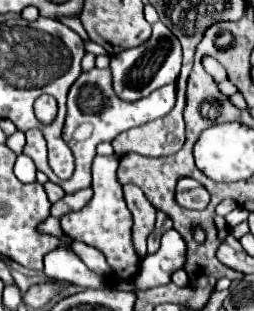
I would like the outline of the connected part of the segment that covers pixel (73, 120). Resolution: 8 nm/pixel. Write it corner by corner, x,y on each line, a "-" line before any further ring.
94,67
92,71
82,73
78,77
78,81
70,87
70,93
68,93
68,117
66,117
66,125
64,125
64,141
68,143
68,147
72,149
72,153
76,157
74,175
68,181
62,181
48,167
47,143
38,129
29,130
25,133
27,145
24,147
24,155
29,155
30,159
36,163
38,171
46,174
51,182
58,183
66,193
80,191
84,187
90,187
90,183
92,183
90,165
96,157
96,145
98,143
114,141
114,137
120,133
118,129
128,131
132,127
138,127
138,125
144,125
148,121
164,117
174,107
174,101
176,101
176,87
174,85
164,85
164,87
156,89
154,93
150,93
148,97
138,99
138,101
130,101
130,103
122,101
112,89
110,69
96,69

